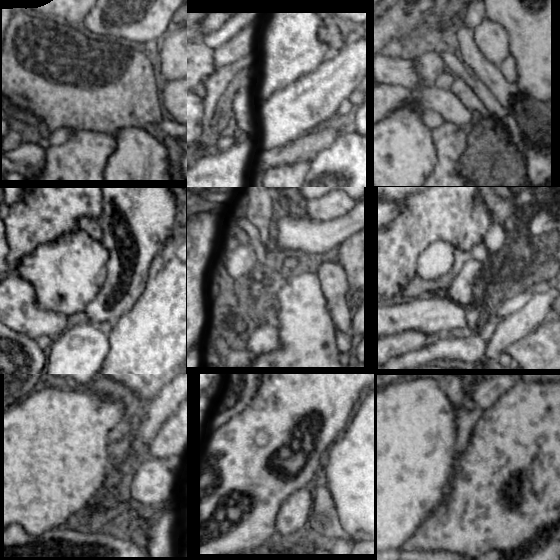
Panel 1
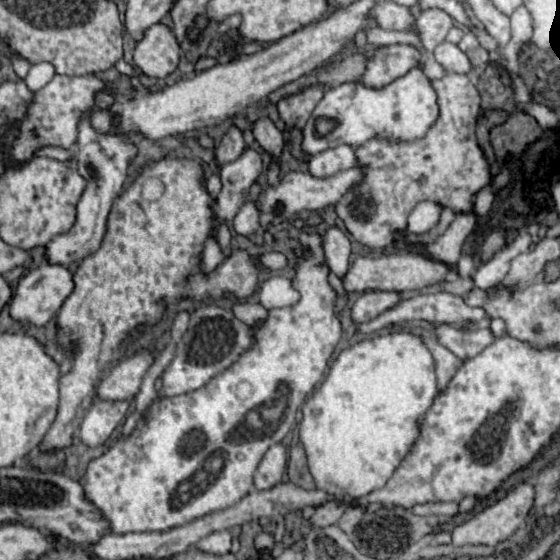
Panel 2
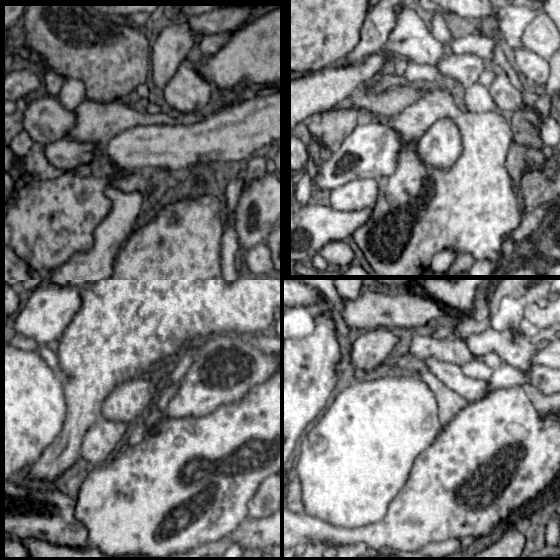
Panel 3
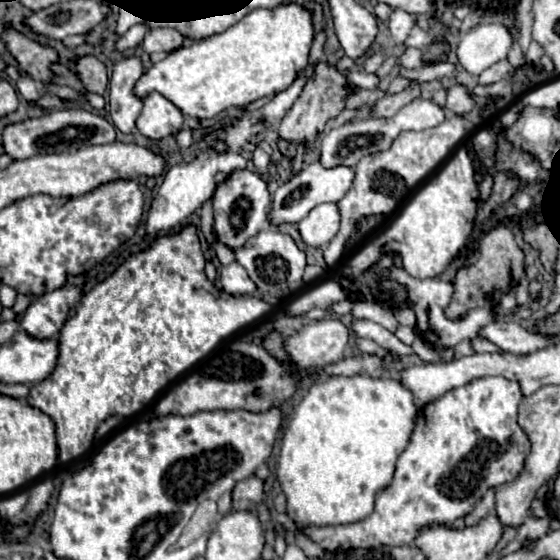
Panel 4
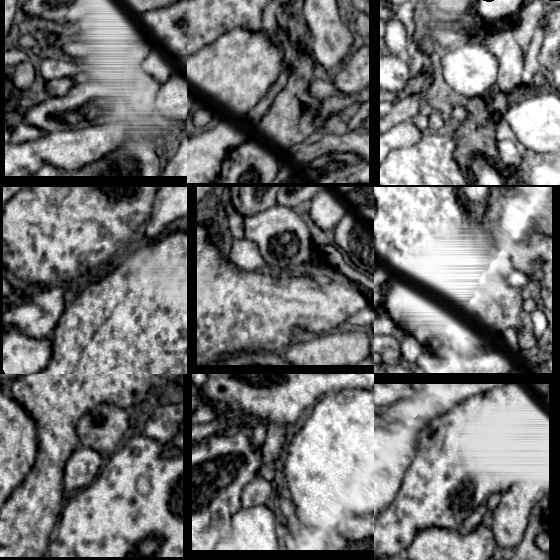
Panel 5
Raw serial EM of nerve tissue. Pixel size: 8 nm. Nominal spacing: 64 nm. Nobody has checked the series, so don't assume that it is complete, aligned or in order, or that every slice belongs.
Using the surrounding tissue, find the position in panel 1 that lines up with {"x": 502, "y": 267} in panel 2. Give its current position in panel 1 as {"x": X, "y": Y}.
{"x": 513, "y": 309}

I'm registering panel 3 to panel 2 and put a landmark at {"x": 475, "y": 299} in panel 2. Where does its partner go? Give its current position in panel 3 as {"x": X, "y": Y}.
{"x": 486, "y": 343}

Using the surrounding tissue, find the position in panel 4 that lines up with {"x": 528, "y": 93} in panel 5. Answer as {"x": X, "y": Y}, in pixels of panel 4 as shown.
{"x": 535, "y": 72}

